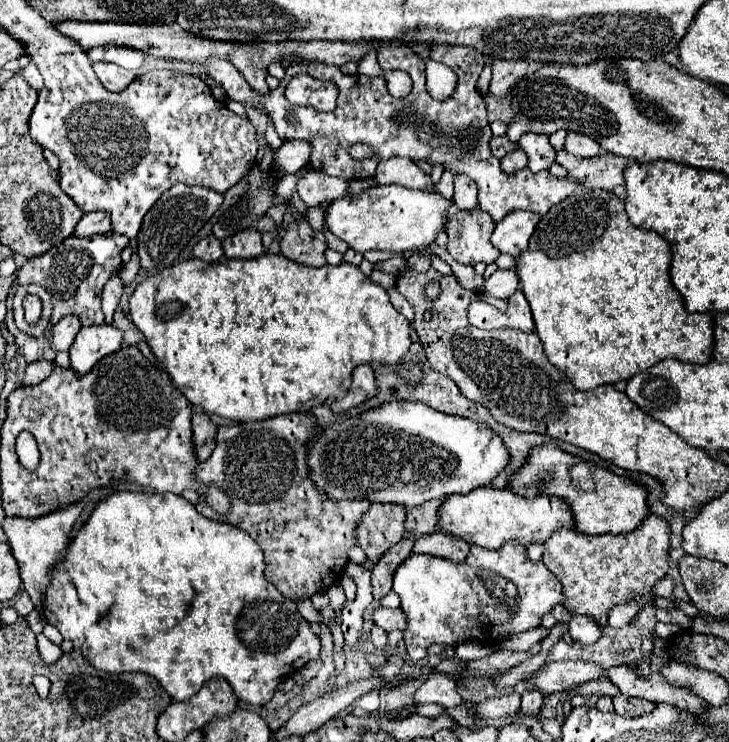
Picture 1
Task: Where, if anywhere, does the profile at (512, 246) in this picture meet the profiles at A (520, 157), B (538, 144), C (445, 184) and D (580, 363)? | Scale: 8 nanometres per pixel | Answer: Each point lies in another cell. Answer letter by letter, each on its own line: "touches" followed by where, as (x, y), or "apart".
A: apart
B: apart
C: apart
D: touches (530, 237)

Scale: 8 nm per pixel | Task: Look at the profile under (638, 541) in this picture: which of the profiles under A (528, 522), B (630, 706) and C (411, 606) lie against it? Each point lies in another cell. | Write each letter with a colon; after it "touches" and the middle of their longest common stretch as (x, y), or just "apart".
A: touches (557, 532)
B: apart
C: touches (557, 578)

